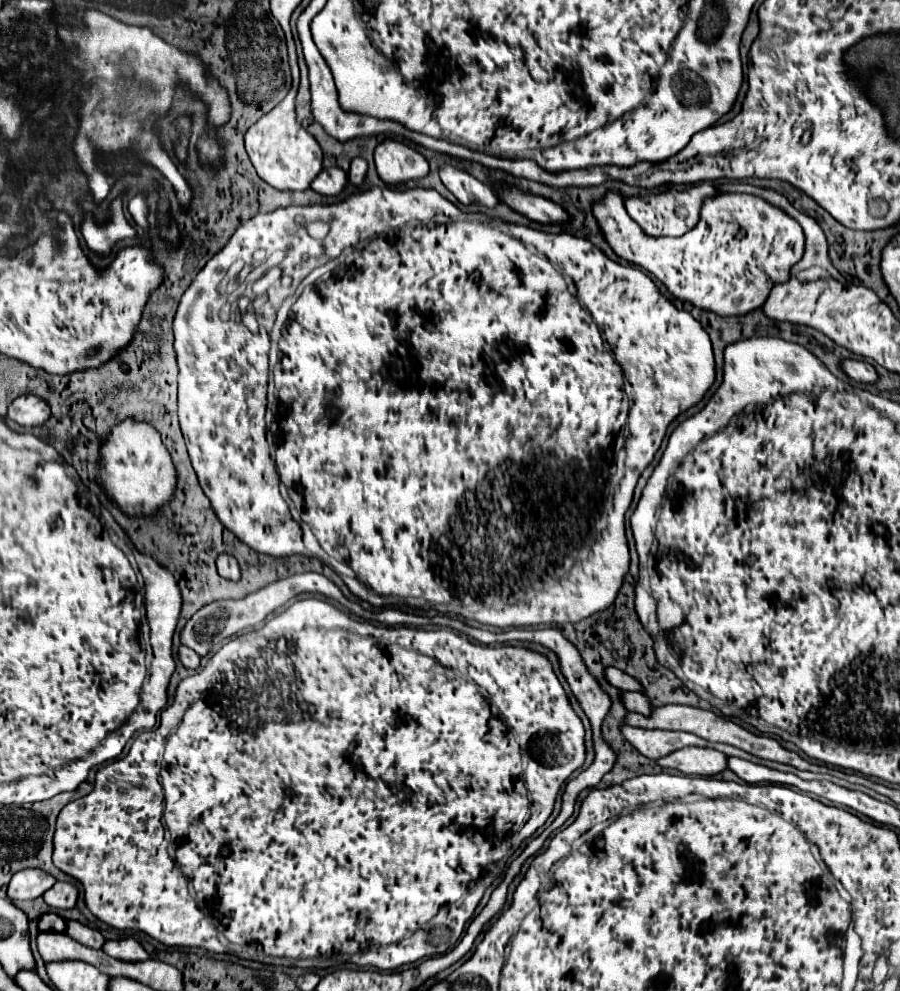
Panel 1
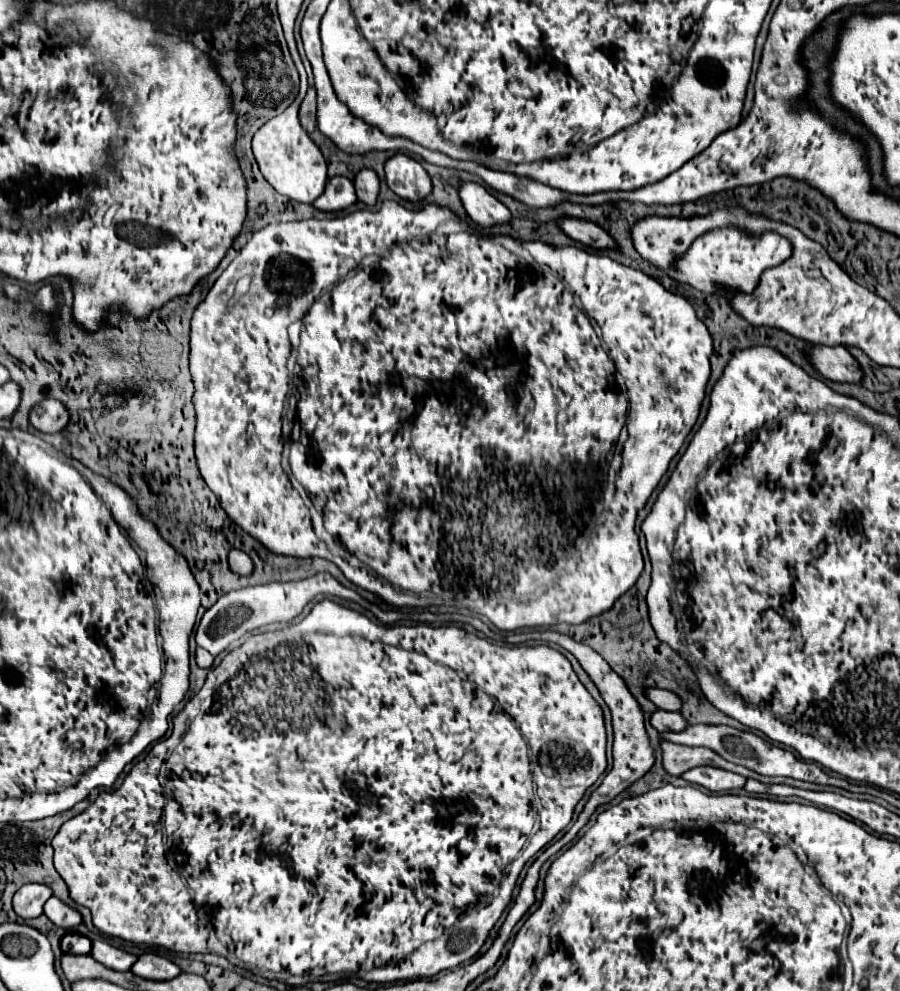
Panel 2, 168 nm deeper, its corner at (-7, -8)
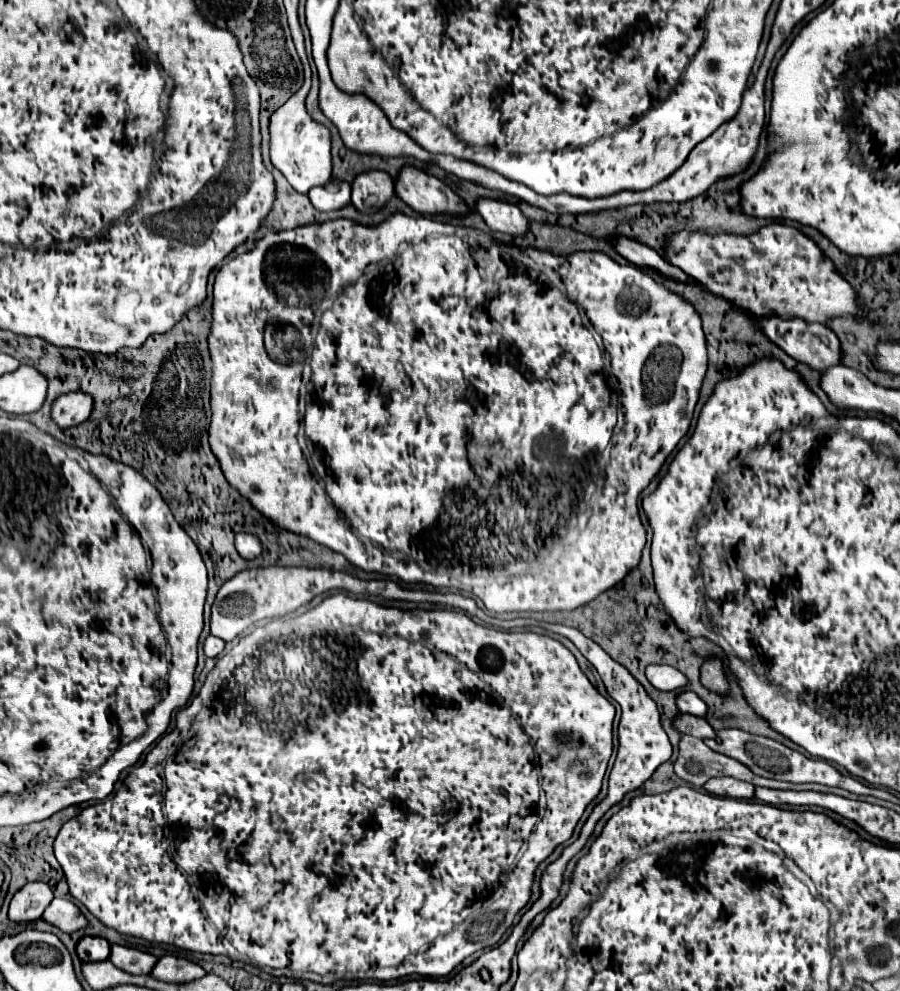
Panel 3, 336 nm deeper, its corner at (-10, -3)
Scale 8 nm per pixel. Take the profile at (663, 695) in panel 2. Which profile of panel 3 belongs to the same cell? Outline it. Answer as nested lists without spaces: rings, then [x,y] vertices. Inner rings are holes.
[[[681,692],[677,696],[677,708],[695,716],[705,716],[705,702],[695,692]]]

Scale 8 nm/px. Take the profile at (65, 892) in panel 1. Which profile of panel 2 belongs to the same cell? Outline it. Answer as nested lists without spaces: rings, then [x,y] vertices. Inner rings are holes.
[[[50,897],[44,905],[44,915],[58,927],[64,927],[64,929],[72,929],[76,925],[82,923],[82,917],[76,909],[68,907],[66,903],[62,903],[58,897]]]

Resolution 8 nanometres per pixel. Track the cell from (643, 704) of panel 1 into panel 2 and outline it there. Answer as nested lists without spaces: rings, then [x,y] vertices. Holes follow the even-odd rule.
[[[662,709],[652,715],[650,723],[660,733],[664,733],[664,731],[682,731],[688,725],[688,721],[680,713],[668,713],[668,711],[662,711]]]

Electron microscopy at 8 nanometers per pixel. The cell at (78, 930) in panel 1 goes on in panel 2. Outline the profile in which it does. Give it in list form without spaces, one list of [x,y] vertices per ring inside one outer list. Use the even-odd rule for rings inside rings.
[[[94,941],[92,943],[92,957],[96,961],[100,961],[102,965],[106,965],[110,969],[116,969],[116,971],[130,971],[134,961],[138,959],[136,955],[126,953],[126,951],[118,949],[118,947],[112,947],[106,941]]]

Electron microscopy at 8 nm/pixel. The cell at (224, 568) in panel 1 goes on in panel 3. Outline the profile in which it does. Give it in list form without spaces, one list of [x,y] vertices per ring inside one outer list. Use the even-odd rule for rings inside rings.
[[[237,534],[235,536],[235,548],[241,554],[241,558],[245,558],[245,560],[253,560],[261,554],[261,544],[251,534]]]

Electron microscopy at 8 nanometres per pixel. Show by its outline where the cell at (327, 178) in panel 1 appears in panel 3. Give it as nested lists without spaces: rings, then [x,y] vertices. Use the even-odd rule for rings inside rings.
[[[331,180],[327,186],[317,186],[309,192],[313,206],[321,212],[339,210],[351,202],[351,184],[345,180]]]

